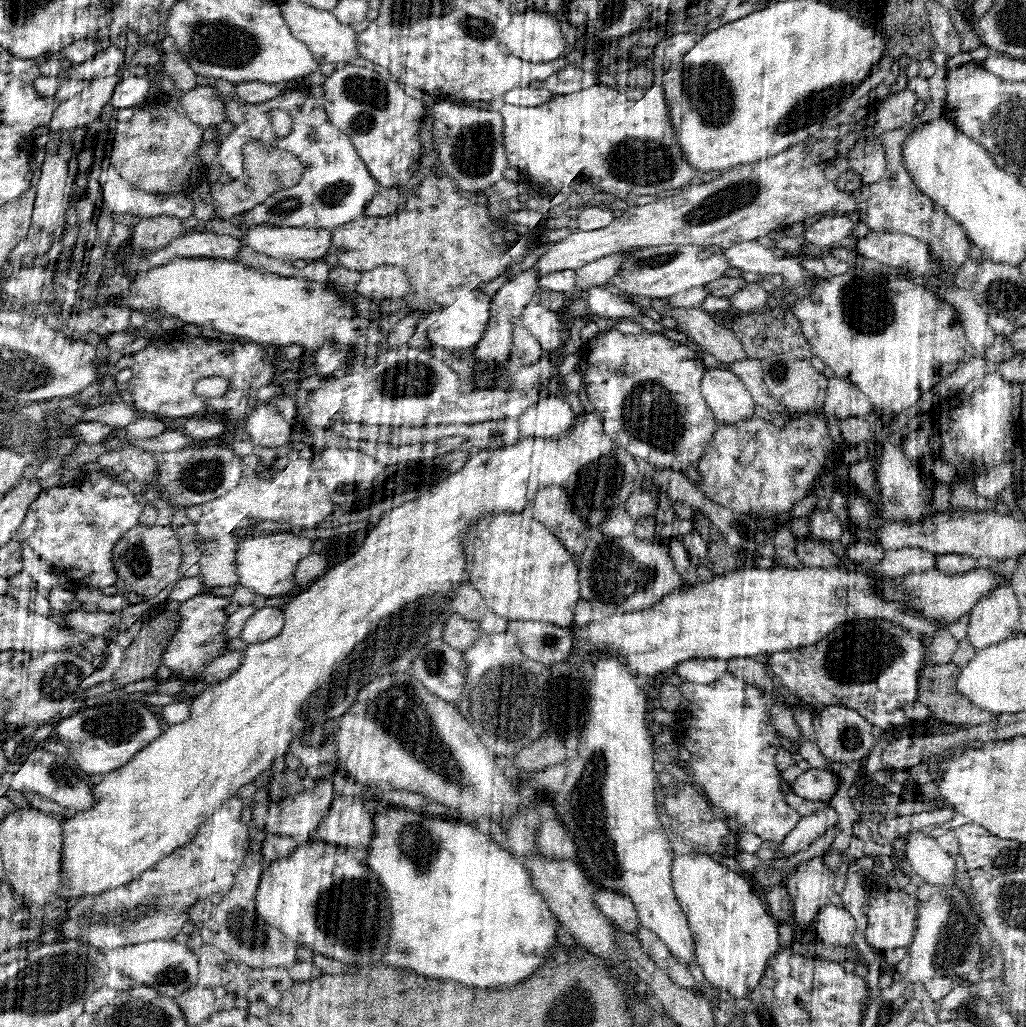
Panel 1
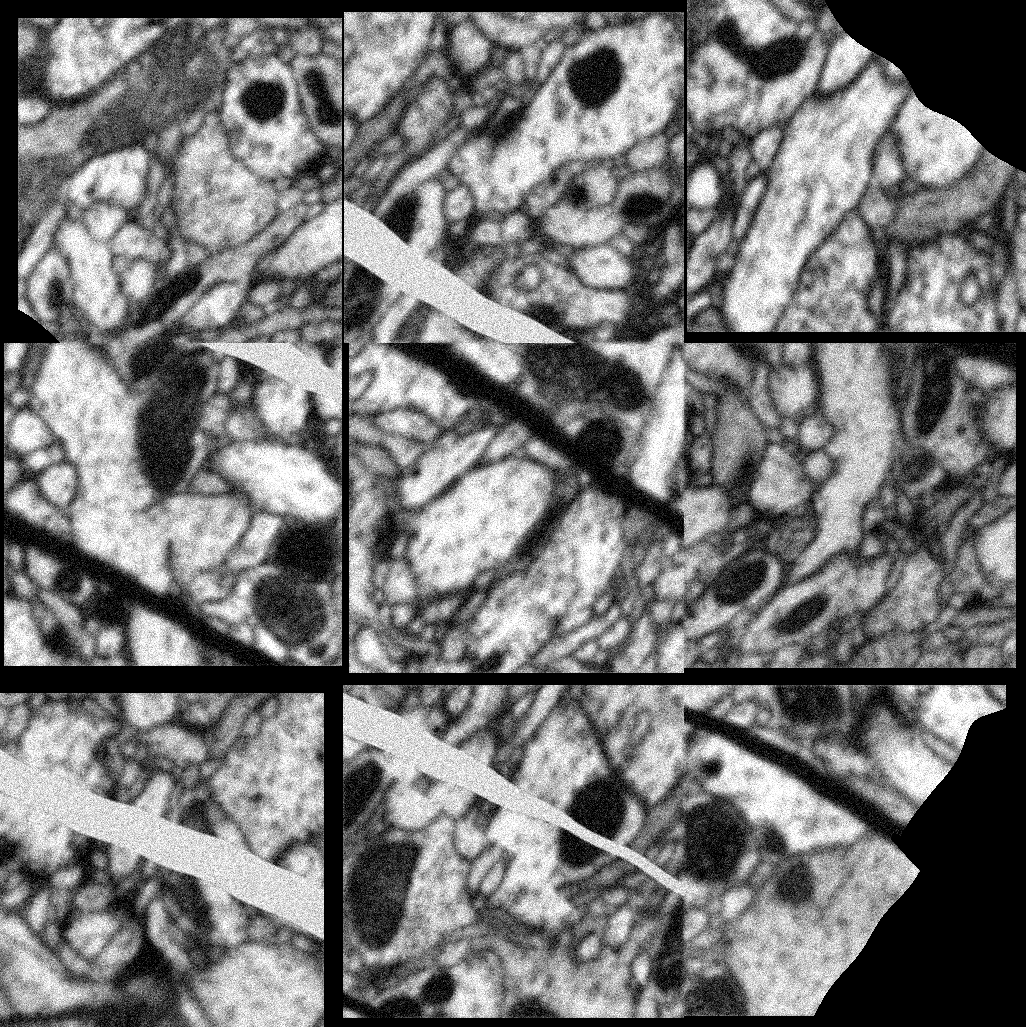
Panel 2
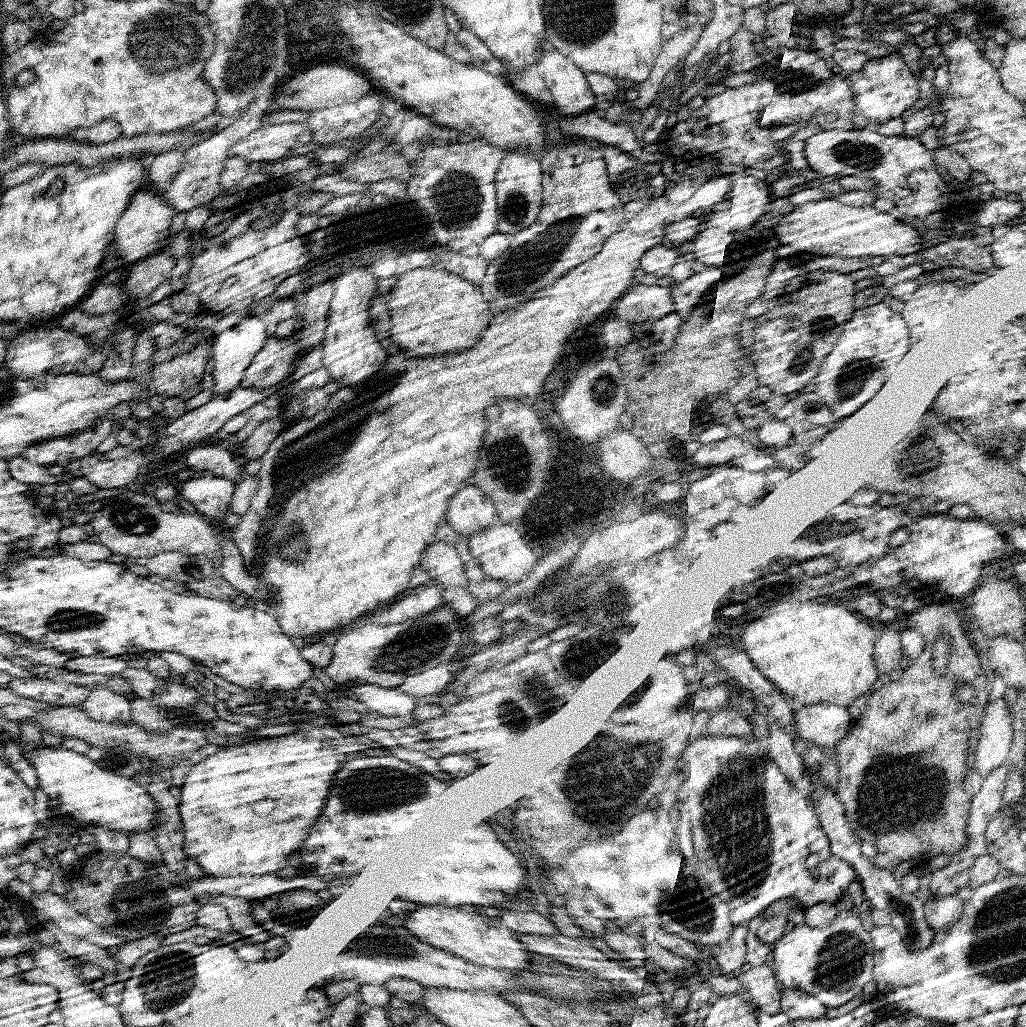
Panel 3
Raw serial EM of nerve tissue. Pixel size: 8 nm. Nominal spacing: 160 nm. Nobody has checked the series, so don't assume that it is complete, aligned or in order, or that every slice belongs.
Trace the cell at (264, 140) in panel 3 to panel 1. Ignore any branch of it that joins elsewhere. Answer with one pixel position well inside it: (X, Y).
(817, 785)

